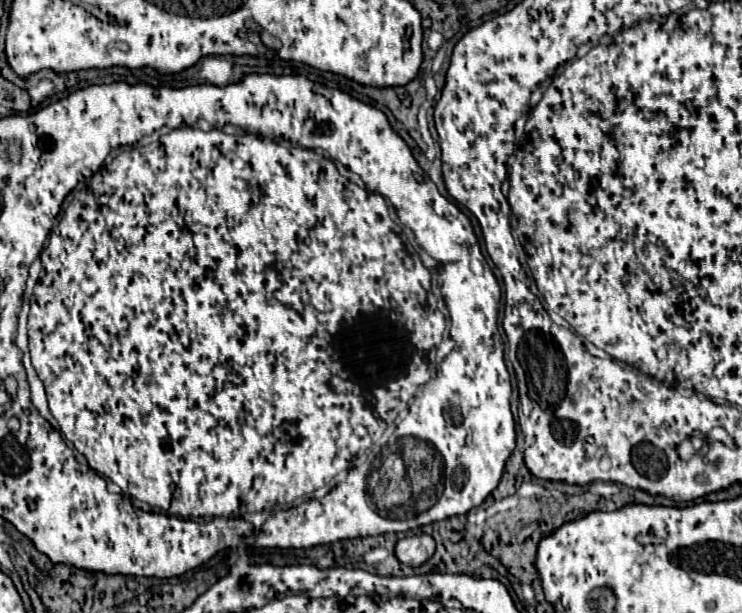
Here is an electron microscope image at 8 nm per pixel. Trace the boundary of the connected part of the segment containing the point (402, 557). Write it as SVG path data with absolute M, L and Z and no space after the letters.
M426 533L404 537L396 543L396 557L404 565L420 567L434 555L434 545L434 539Z

